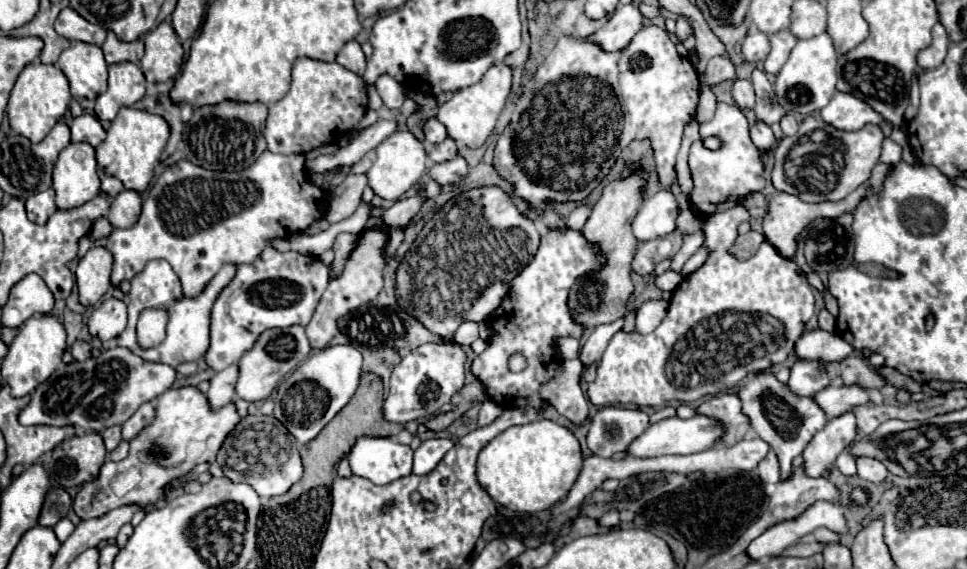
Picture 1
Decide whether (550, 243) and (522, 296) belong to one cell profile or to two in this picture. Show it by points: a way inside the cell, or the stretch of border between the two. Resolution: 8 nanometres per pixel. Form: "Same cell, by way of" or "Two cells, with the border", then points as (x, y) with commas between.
Same cell, by way of (537, 266)

